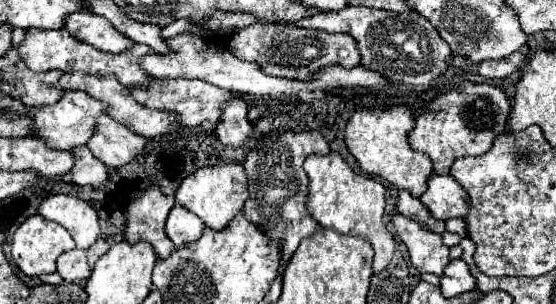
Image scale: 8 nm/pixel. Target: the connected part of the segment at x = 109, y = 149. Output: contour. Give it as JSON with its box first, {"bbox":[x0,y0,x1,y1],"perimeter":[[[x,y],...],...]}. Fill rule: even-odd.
{"bbox":[88,115,144,169],"perimeter":[[[100,115],[96,133],[88,141],[88,147],[96,159],[114,169],[138,159],[138,155],[144,151],[144,145],[144,137],[132,133],[128,127],[116,123],[108,115]]]}

